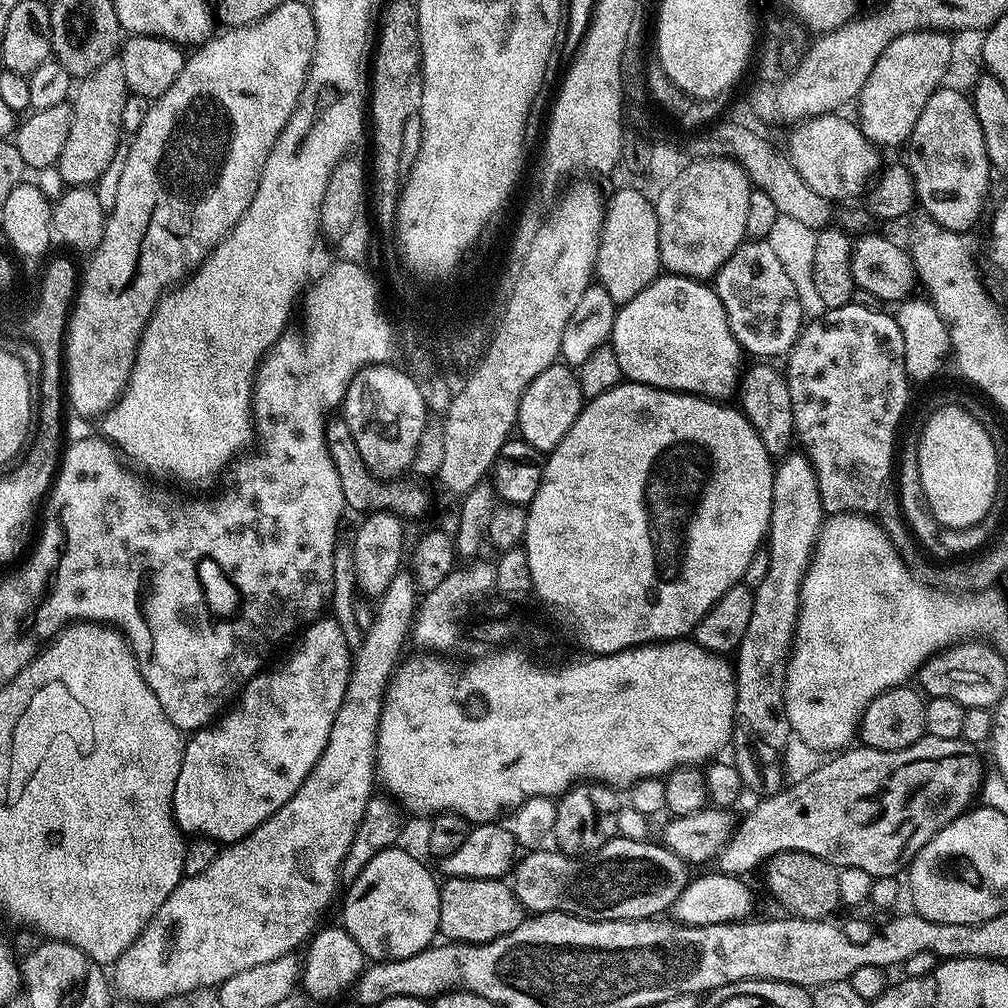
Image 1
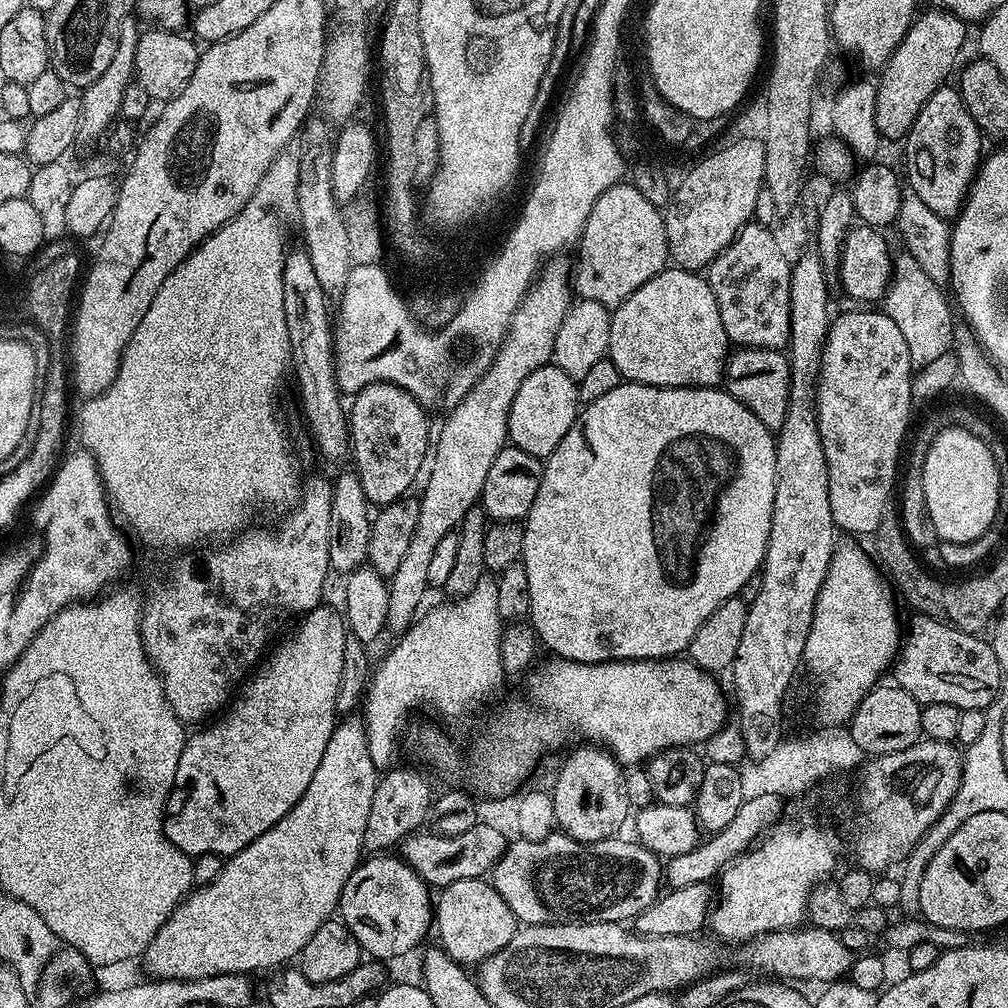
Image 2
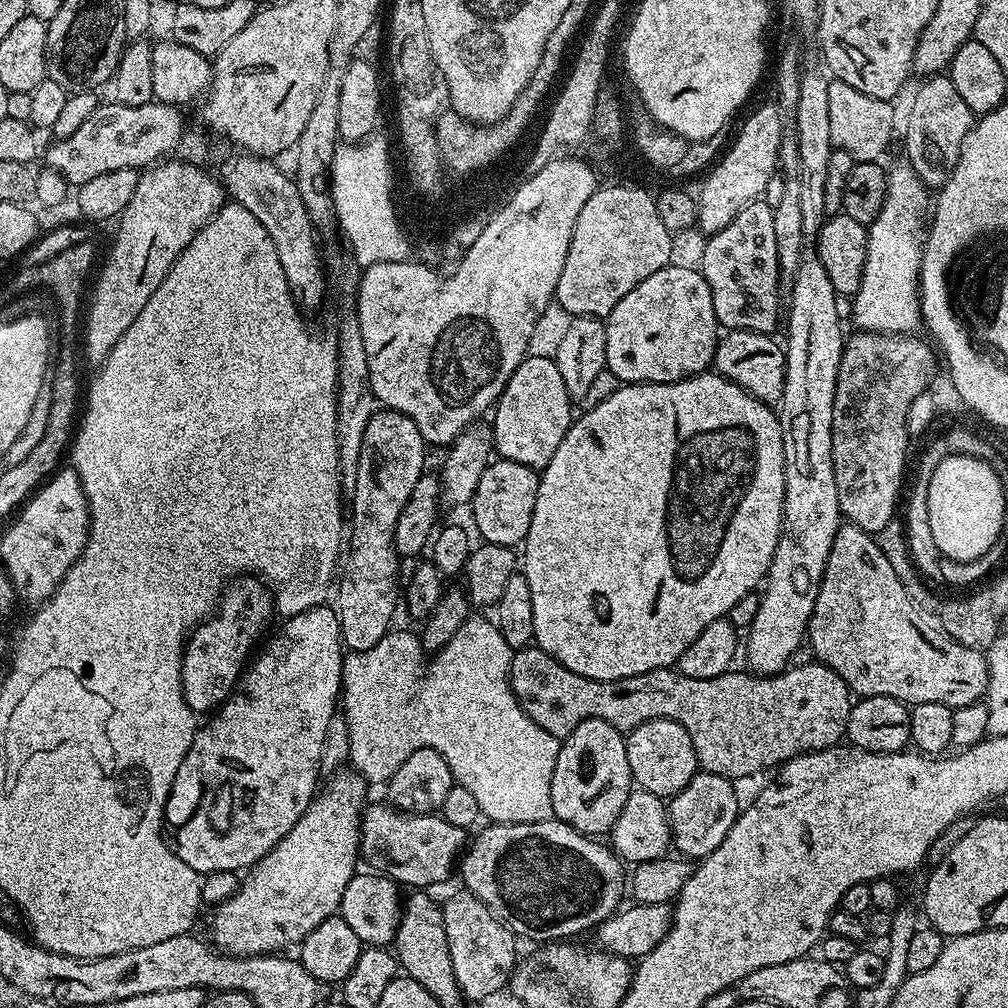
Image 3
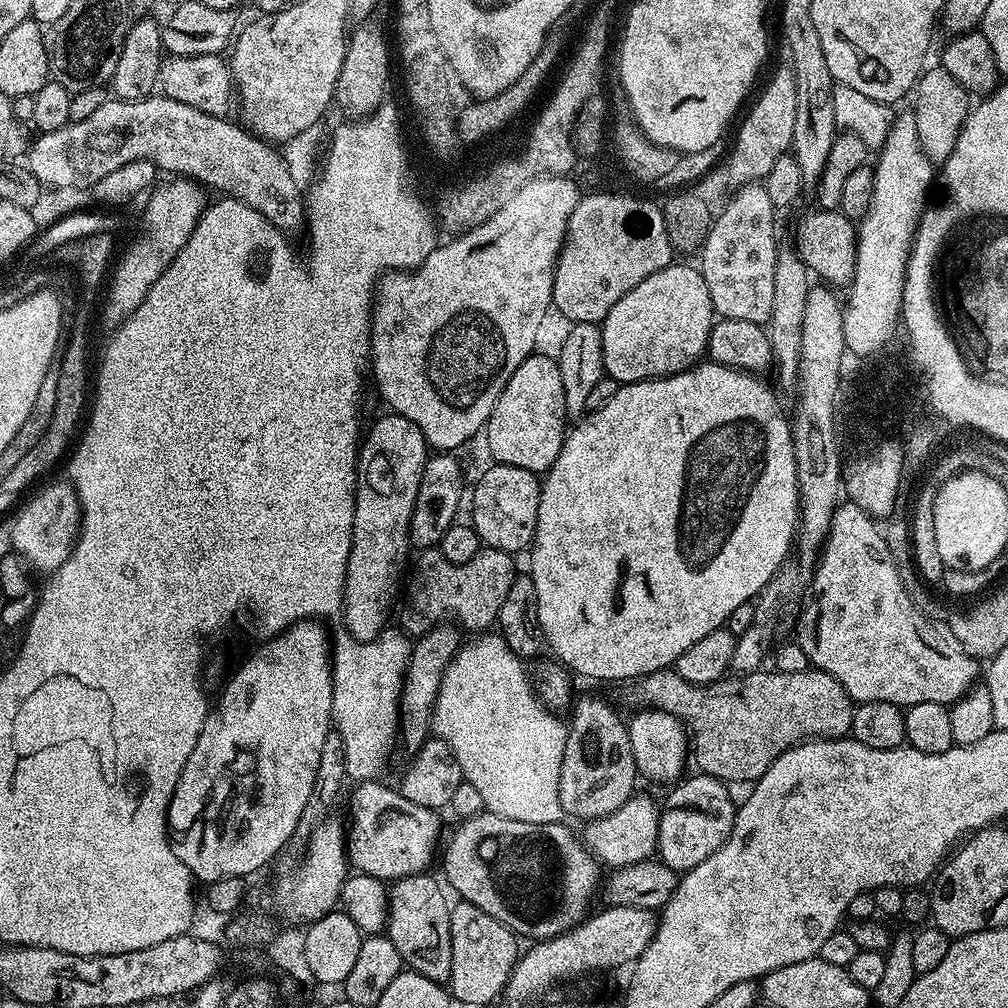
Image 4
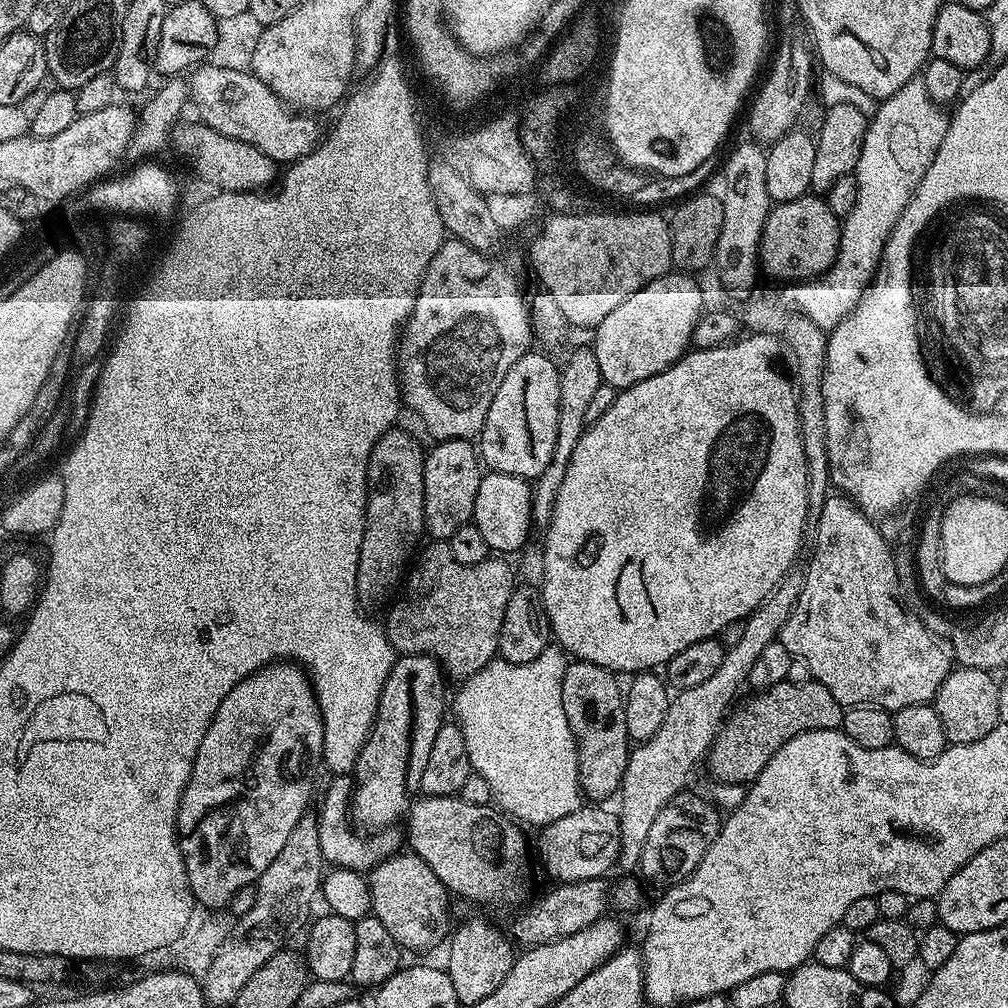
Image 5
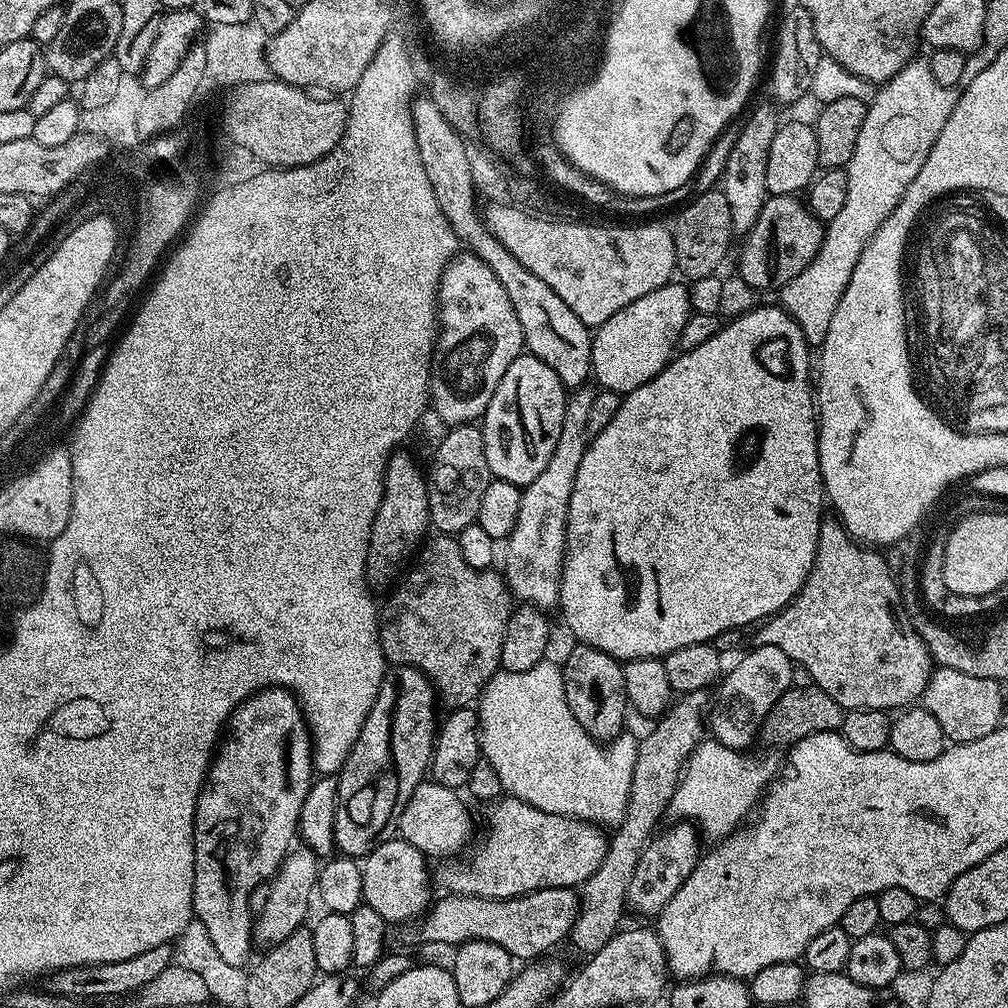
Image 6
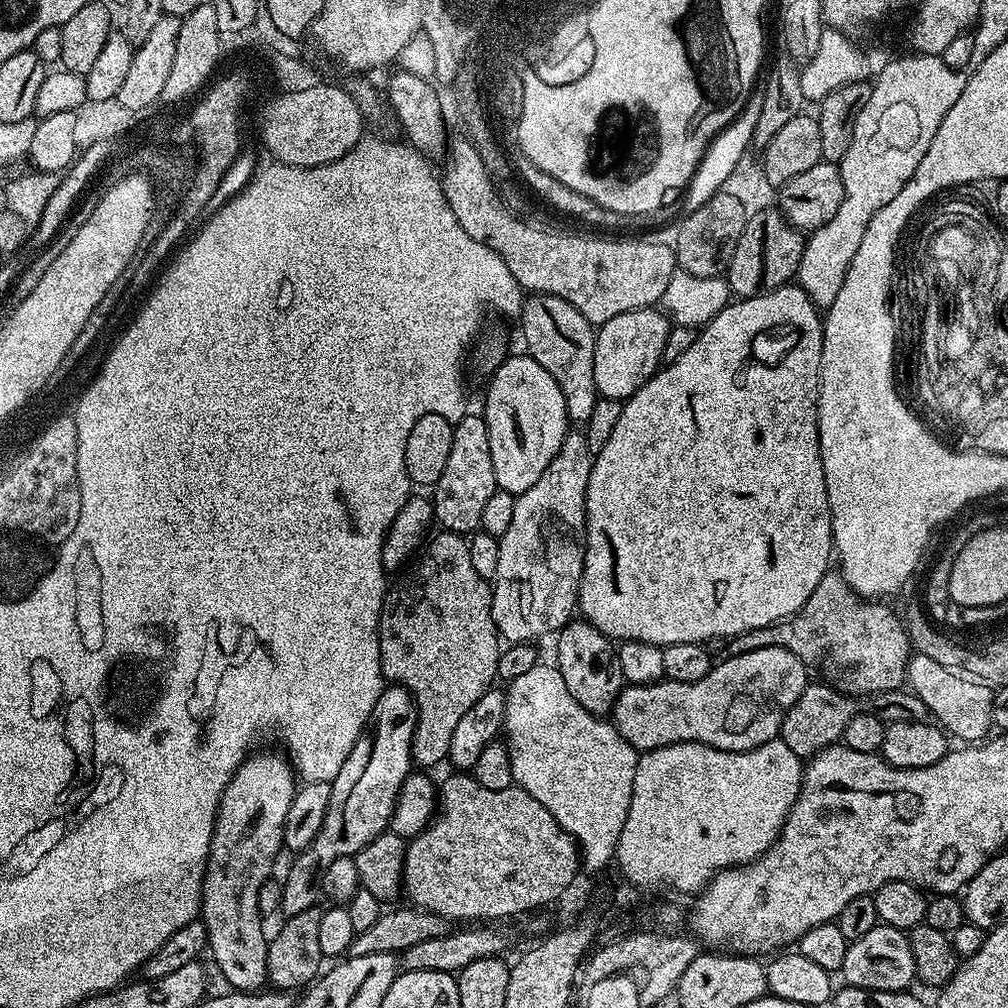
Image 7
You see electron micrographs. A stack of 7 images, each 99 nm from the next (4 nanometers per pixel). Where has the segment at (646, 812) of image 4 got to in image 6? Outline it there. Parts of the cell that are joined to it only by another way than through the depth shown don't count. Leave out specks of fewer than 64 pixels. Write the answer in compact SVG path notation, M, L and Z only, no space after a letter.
M509 795L497 799L489 808L492 809L488 812L488 829L484 832L484 841L473 850L472 857L468 861L460 860L457 864L444 862L437 872L435 869L435 879L436 876L440 879L445 893L509 900L534 890L576 888L588 880L590 874L594 874L594 870L602 866L602 858L606 858L609 837L601 825L589 824L586 820L575 820L572 816L552 816L549 812L538 810Z

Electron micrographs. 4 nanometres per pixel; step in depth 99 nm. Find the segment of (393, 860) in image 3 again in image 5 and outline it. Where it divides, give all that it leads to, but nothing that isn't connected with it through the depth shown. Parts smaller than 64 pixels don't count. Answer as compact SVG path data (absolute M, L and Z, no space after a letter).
M336 774L331 779L328 789L324 792L324 801L321 802L317 815L318 841L322 854L329 865L352 868L356 872L367 873L376 865L381 864L387 856L394 856L401 851L401 829L399 832L398 827L391 826L384 829L383 832L364 835L353 830L350 827L350 797L354 787L353 777L348 774Z

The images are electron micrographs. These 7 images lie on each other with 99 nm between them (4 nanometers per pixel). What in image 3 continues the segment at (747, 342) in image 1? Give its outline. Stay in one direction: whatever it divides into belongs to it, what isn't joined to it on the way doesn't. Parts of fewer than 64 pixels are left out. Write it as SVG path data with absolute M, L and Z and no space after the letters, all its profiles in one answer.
M764 199L747 204L732 222L722 230L711 233L704 244L704 253L700 256L698 270L710 286L714 302L714 314L717 325L724 330L754 330L755 332L775 333L782 324L782 306L780 310L780 267L778 266L778 245L774 238L773 208Z

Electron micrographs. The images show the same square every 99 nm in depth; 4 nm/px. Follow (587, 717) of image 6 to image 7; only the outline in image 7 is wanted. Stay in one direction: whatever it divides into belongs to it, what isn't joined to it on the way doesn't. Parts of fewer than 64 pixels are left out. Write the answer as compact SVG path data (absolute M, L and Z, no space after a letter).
M583 618L573 619L565 628L560 629L555 640L554 666L562 674L566 690L574 694L574 702L578 702L578 706L582 706L590 714L607 717L613 711L622 689L622 677L618 671L618 656L614 651L613 641Z

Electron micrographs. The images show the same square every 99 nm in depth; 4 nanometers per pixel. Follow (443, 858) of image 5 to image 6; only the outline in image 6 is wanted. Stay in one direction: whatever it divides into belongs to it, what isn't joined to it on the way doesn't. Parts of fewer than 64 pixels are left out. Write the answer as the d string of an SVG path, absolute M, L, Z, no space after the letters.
M421 782L414 790L414 794L410 794L410 798L406 802L406 806L400 815L398 825L399 839L410 842L410 846L414 846L418 851L424 853L425 857L444 856L440 858L448 858L451 852L456 852L468 840L468 835L472 832L472 816L468 813L466 805L460 801L461 793L455 788L447 788L435 782Z

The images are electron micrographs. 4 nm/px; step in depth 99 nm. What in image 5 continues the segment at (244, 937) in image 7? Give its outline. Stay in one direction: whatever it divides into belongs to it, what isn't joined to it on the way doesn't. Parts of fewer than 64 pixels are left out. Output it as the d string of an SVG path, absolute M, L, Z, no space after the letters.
M273 662L252 672L218 706L202 746L194 758L192 773L176 819L180 853L186 866L192 899L211 910L227 909L242 886L255 884L282 851L290 830L309 811L312 771L321 763L324 727L320 707L308 673L295 662Z

